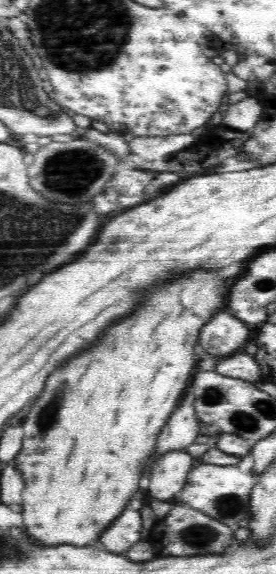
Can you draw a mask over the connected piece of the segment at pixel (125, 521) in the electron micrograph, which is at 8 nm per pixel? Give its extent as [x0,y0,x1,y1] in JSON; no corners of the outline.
[99,509,143,554]

